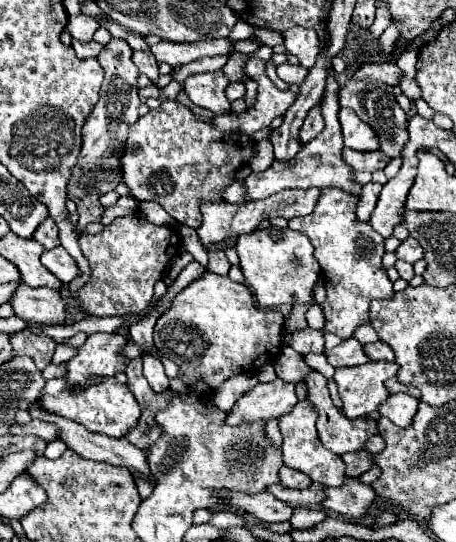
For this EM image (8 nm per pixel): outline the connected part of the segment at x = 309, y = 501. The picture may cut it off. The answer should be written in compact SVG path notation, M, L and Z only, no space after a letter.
M272 484L272 486L266 486L266 492L270 492L278 500L292 504L292 506L316 506L324 498L324 492L322 492L322 488L318 488L318 484L308 486L304 490L292 490L292 488L284 488L280 484Z

